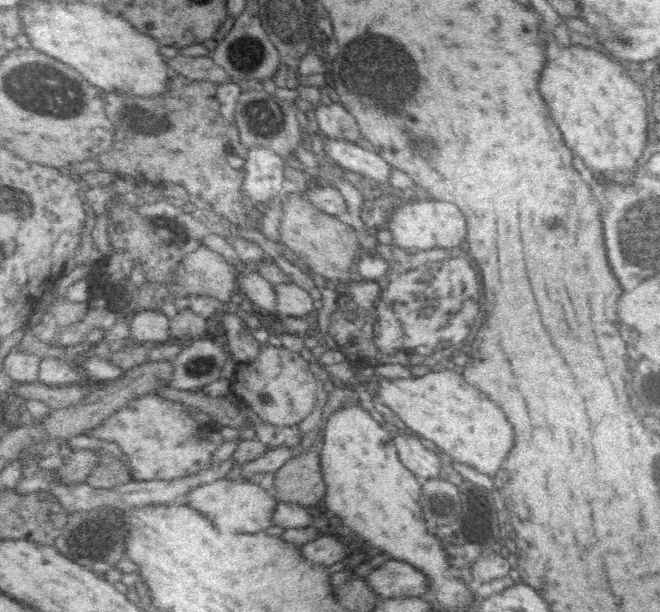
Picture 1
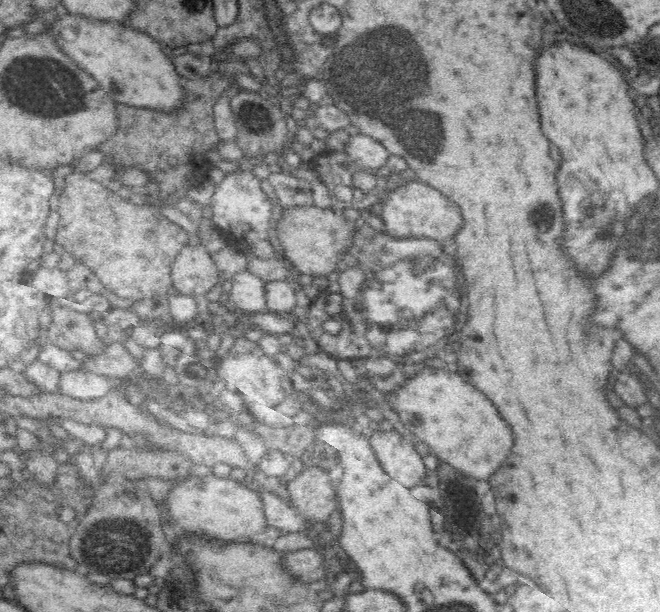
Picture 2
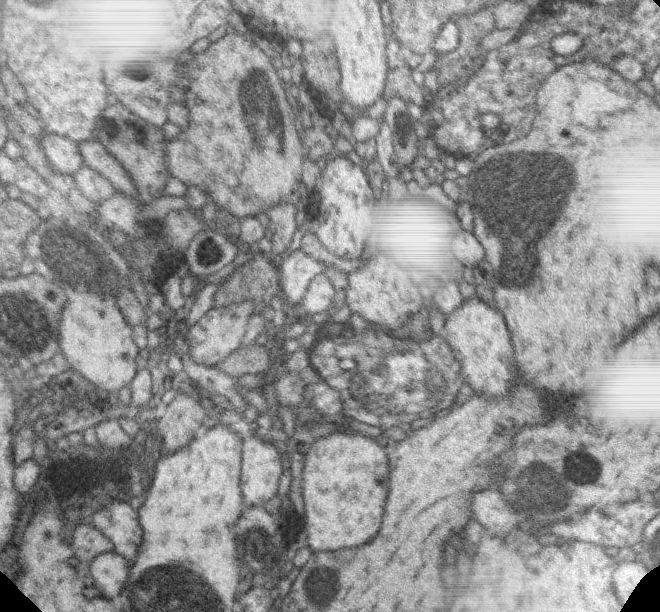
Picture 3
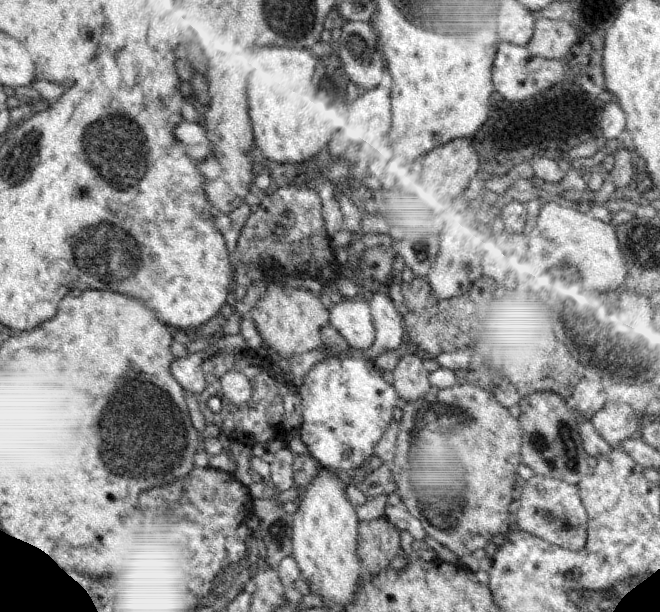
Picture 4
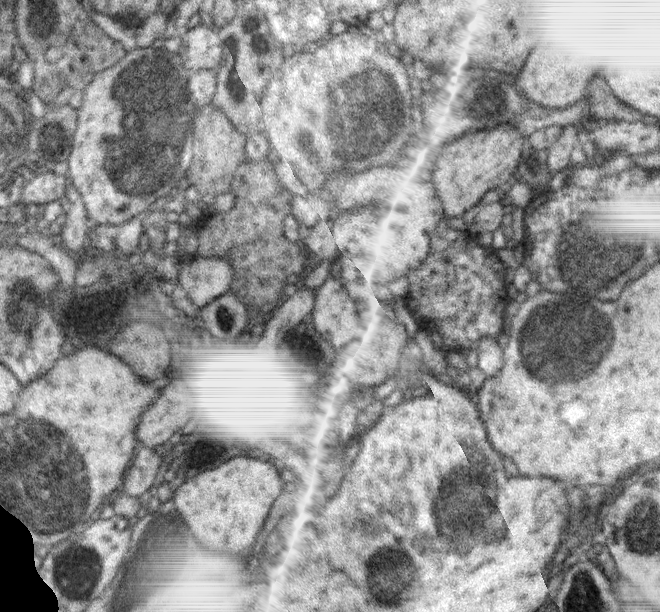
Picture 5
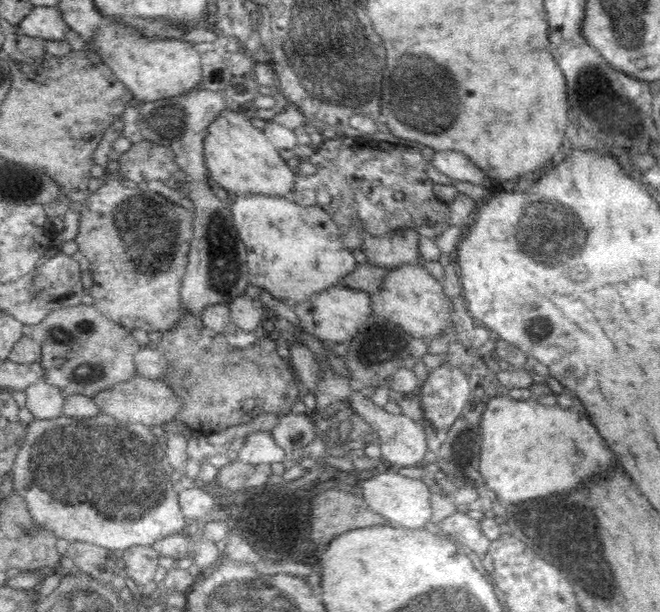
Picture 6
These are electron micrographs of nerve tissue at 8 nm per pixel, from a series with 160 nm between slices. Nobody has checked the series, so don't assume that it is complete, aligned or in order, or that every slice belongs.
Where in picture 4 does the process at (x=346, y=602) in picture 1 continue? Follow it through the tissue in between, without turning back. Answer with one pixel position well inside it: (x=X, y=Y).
(x=551, y=38)

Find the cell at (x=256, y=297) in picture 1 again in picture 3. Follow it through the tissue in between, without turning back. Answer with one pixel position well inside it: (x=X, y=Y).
(x=298, y=271)

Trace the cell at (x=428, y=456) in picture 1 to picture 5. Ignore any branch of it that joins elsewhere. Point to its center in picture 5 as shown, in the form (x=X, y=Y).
(x=166, y=417)

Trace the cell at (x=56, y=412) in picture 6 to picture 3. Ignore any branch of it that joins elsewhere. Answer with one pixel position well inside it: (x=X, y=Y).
(x=64, y=157)

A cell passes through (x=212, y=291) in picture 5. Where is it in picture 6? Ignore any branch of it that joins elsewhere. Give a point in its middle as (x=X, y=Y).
(x=260, y=448)

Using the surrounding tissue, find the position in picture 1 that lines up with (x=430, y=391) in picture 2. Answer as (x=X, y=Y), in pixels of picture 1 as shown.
(x=437, y=394)

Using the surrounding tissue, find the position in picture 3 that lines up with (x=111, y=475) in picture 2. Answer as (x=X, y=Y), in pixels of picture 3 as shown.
(x=62, y=264)

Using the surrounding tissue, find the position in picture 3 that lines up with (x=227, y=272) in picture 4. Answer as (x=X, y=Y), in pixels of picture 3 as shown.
(x=452, y=366)

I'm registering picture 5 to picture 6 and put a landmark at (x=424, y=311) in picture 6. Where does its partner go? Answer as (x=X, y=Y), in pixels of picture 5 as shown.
(x=358, y=380)

